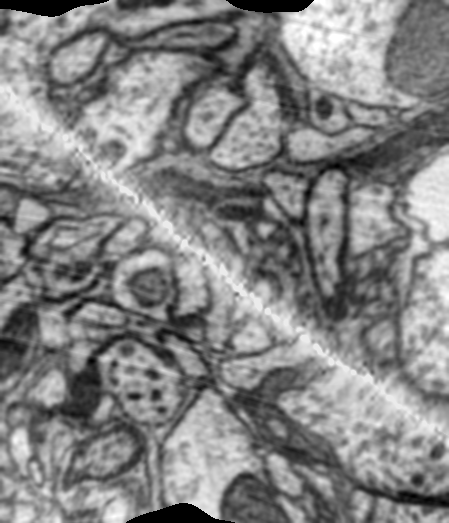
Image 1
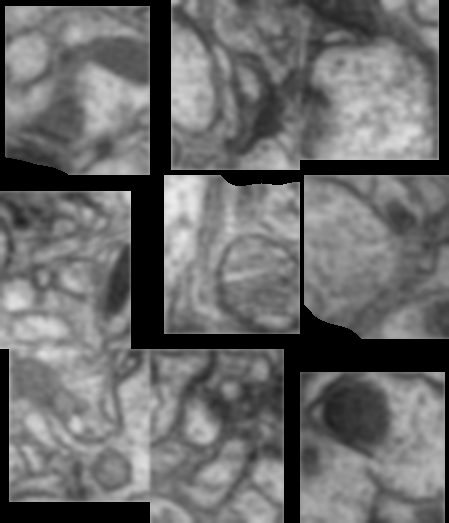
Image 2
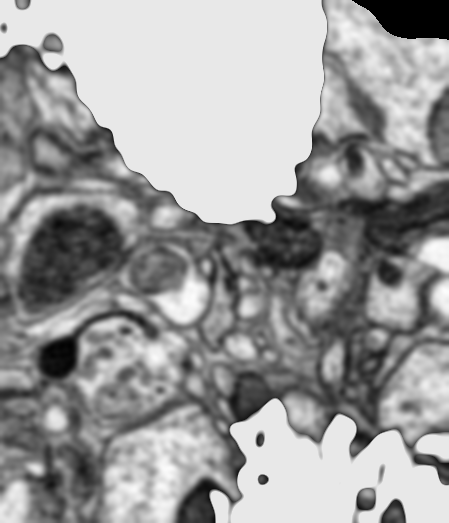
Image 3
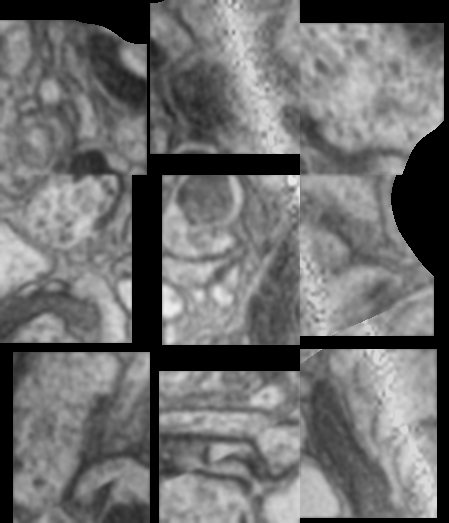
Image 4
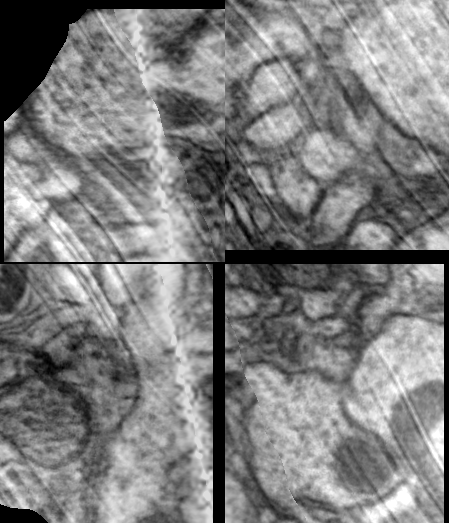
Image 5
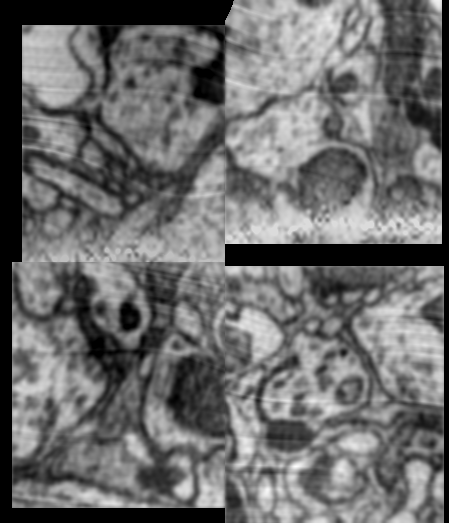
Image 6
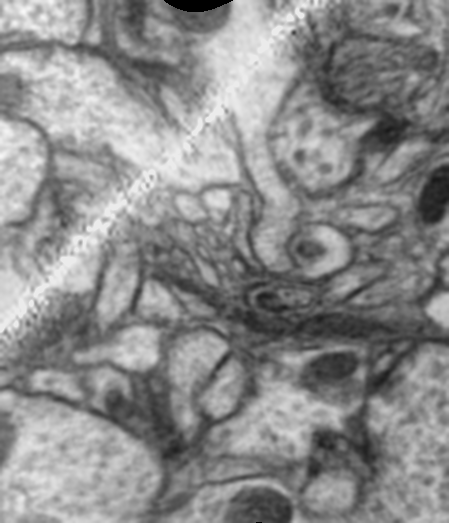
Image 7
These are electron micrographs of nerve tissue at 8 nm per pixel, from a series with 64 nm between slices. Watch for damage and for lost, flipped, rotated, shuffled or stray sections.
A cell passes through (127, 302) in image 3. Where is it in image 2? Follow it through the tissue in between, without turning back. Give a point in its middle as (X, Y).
(79, 278)

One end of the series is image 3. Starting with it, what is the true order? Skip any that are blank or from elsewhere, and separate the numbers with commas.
3, 6, 4, 1, 7, 5, 2

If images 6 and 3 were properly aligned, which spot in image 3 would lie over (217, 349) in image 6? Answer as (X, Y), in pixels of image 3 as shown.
(130, 250)

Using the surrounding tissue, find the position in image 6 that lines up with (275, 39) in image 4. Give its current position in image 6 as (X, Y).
(106, 397)

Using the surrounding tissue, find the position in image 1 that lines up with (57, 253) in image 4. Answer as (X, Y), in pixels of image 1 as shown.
(199, 394)

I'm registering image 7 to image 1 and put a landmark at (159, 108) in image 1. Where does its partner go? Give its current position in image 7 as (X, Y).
(270, 398)

